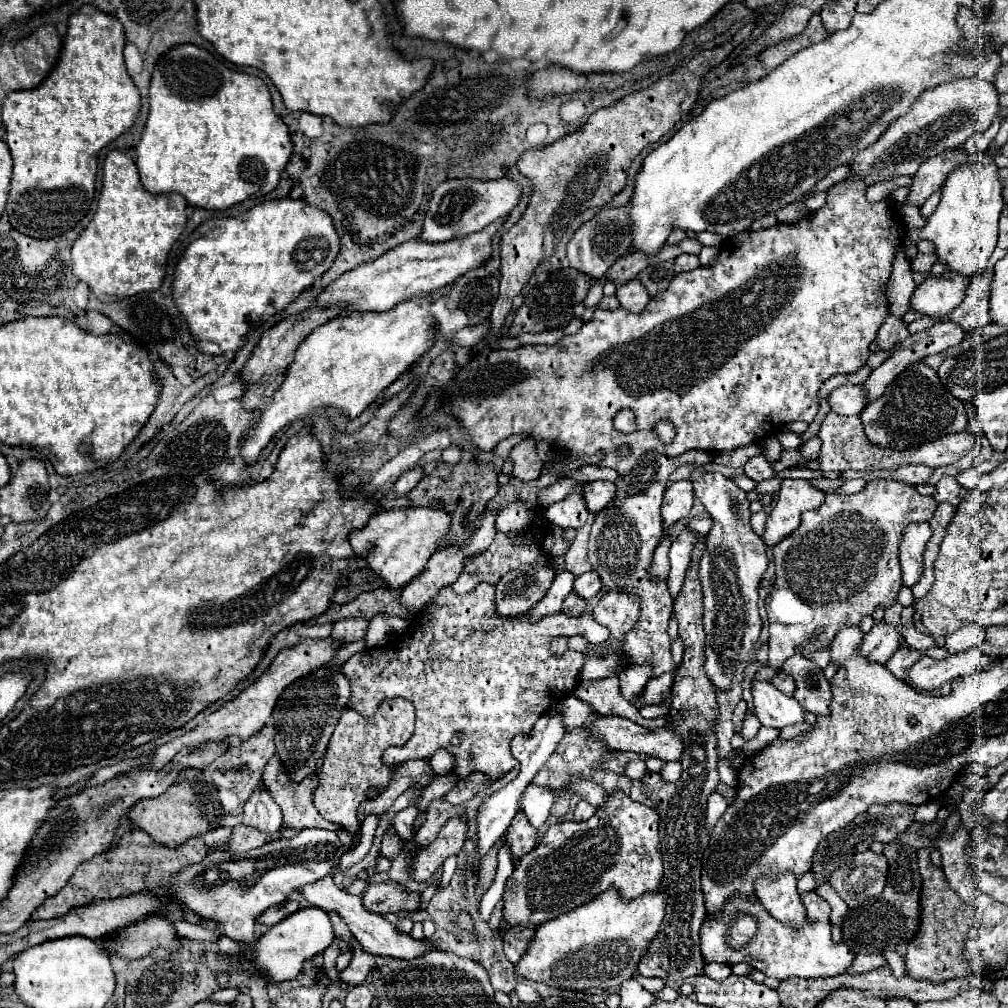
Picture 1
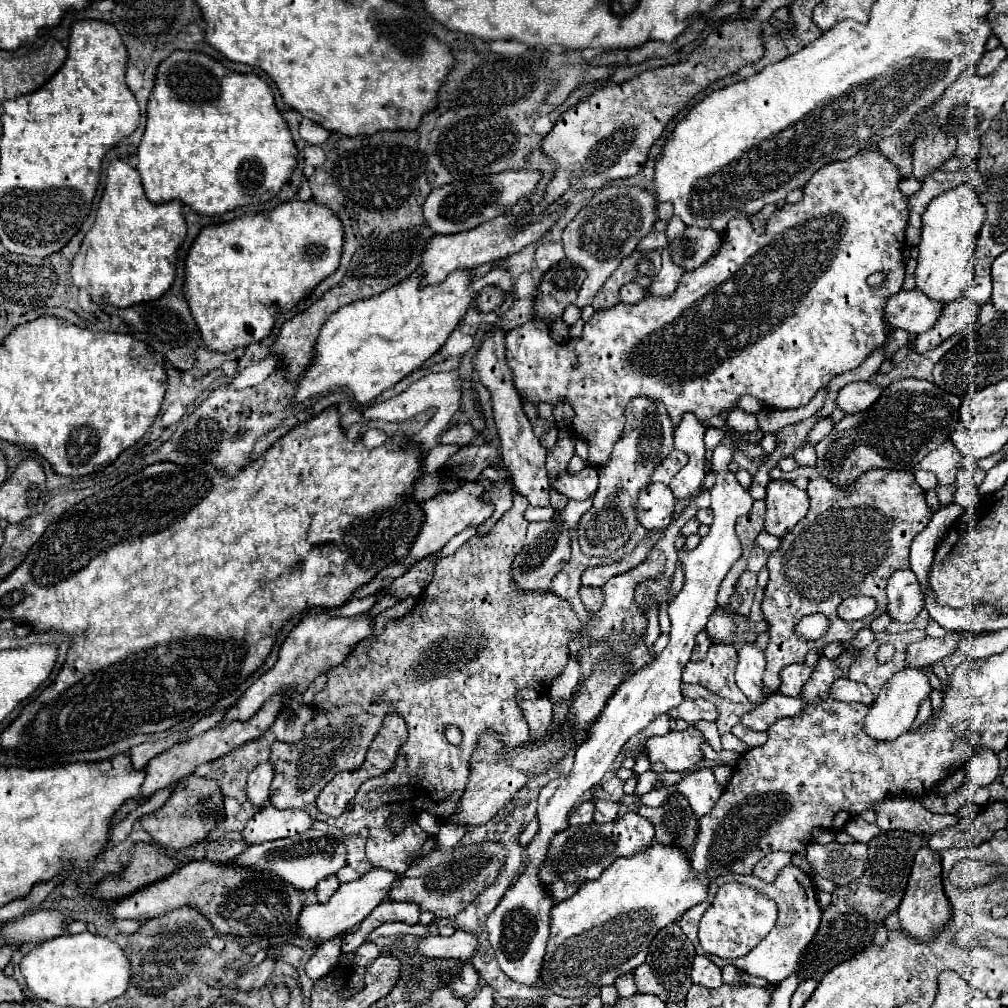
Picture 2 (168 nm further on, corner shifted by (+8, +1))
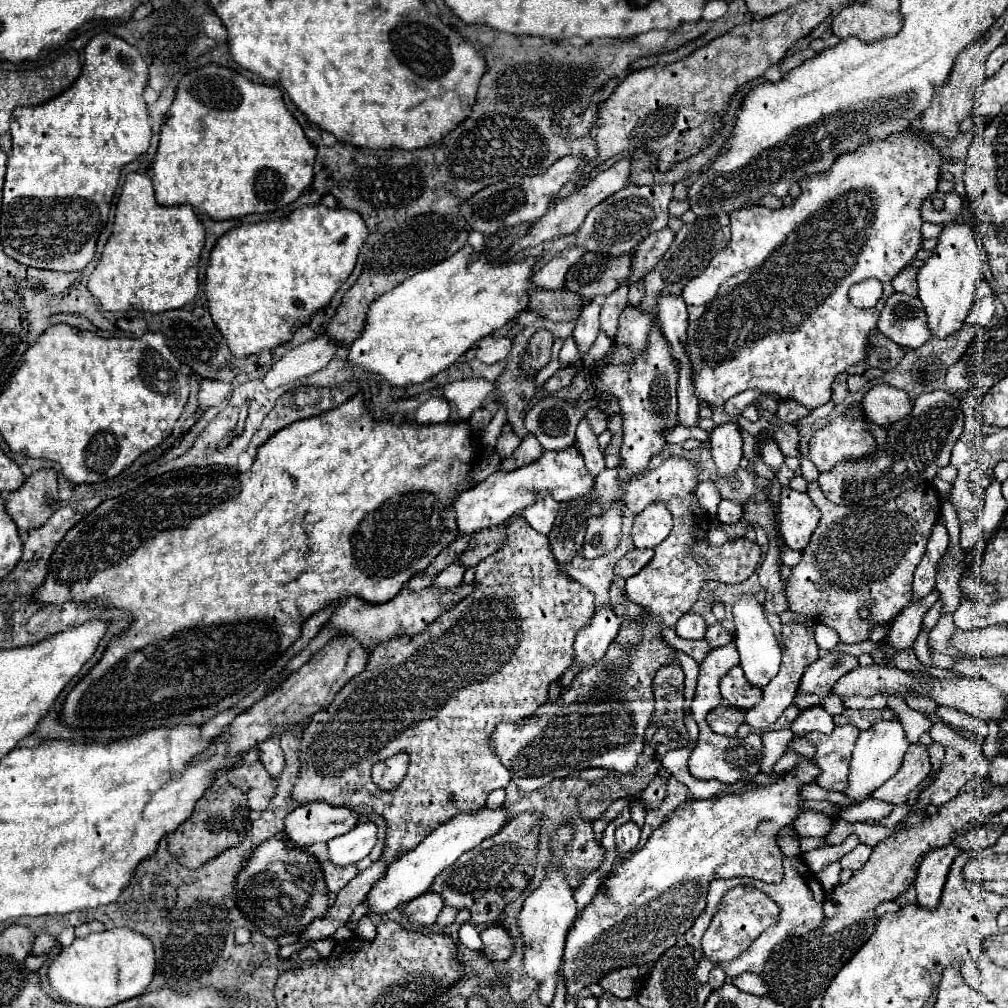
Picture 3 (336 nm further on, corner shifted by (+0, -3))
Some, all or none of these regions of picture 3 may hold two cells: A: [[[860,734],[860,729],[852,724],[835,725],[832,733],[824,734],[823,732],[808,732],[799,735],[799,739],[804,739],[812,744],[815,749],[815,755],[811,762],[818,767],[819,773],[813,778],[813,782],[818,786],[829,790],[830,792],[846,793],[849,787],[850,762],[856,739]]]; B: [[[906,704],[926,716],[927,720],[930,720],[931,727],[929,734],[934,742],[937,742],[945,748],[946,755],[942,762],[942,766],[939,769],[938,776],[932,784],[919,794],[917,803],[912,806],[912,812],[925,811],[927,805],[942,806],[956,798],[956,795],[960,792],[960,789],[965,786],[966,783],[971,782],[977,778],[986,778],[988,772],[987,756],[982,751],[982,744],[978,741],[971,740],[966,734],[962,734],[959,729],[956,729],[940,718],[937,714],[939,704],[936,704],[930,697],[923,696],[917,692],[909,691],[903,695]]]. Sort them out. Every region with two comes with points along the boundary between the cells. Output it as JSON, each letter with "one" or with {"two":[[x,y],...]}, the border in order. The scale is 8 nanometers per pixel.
{"A":"one","B":"one"}

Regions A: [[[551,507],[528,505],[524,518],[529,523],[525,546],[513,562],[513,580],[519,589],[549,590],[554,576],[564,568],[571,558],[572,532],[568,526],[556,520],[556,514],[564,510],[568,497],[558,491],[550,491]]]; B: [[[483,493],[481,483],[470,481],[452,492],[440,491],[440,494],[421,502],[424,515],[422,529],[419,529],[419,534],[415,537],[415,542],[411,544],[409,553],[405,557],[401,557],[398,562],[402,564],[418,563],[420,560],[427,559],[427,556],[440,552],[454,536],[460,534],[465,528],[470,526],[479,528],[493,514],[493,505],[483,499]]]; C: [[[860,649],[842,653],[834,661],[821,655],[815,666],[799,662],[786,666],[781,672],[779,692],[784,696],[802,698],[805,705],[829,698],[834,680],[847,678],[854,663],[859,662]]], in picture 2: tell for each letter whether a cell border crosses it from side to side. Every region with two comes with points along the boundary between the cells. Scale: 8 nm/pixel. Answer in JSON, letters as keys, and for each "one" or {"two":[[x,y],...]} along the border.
{"A":{"two":[[551,506],[551,518],[547,520],[534,520],[529,523]]},"B":"one","C":{"two":[[815,666],[813,672],[801,687],[799,694]]}}

